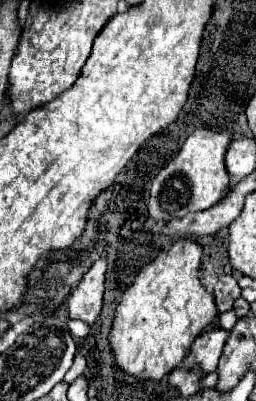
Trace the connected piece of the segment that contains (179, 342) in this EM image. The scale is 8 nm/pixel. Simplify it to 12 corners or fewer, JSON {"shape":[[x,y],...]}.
{"shape":[[203,246],[137,274],[109,334],[123,372],[161,380],[217,316]]}

